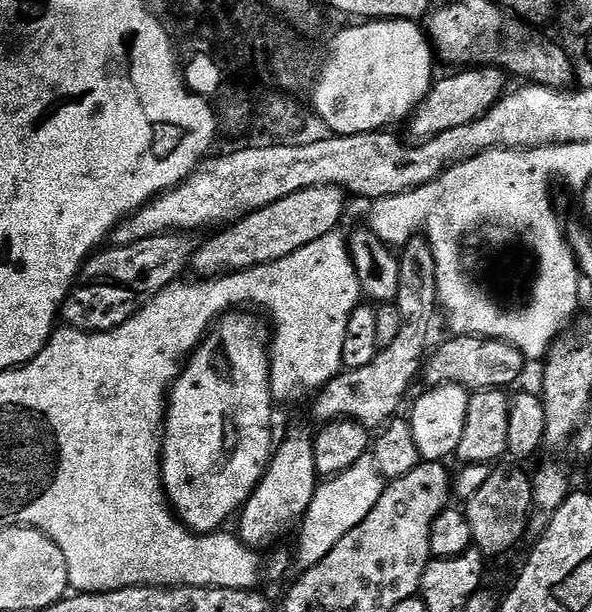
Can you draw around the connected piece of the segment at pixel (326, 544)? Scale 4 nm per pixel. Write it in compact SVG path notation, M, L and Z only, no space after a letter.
M370 457L362 458L347 471L319 482L306 515L300 520L302 532L298 535L297 566L299 563L299 568L305 569L324 561L324 557L336 549L340 537L348 537L348 533L352 533L352 529L356 529L356 525L360 525L360 521L372 513L376 501L380 501L383 486L382 474Z

